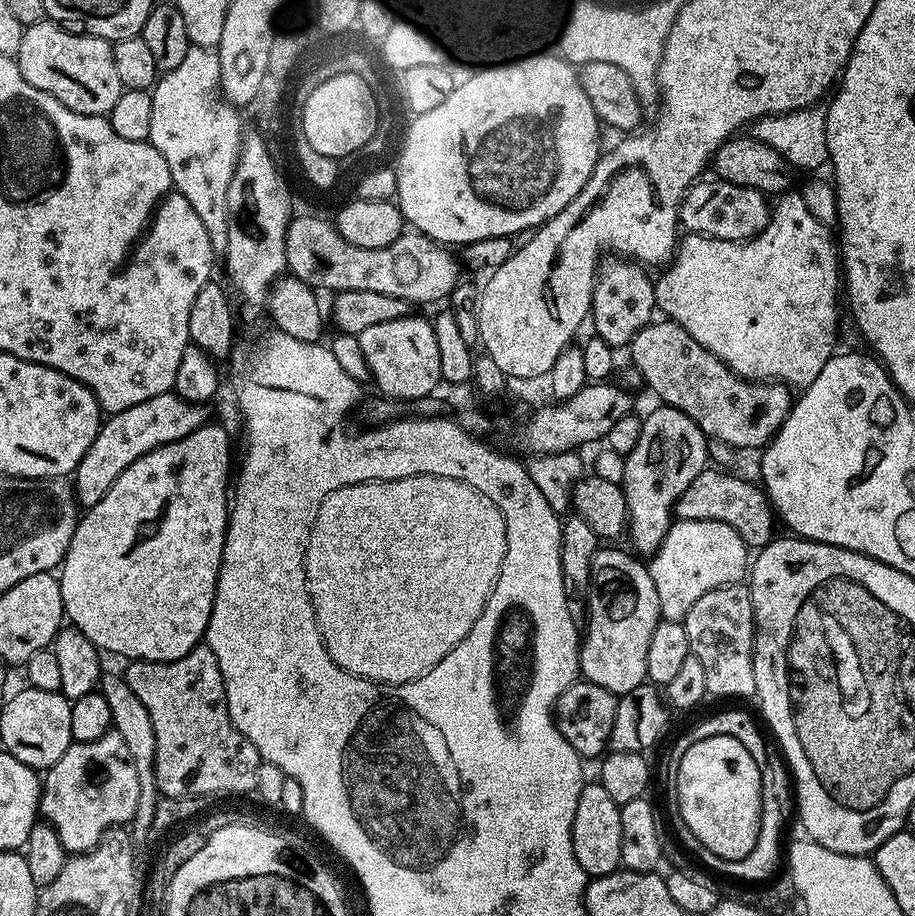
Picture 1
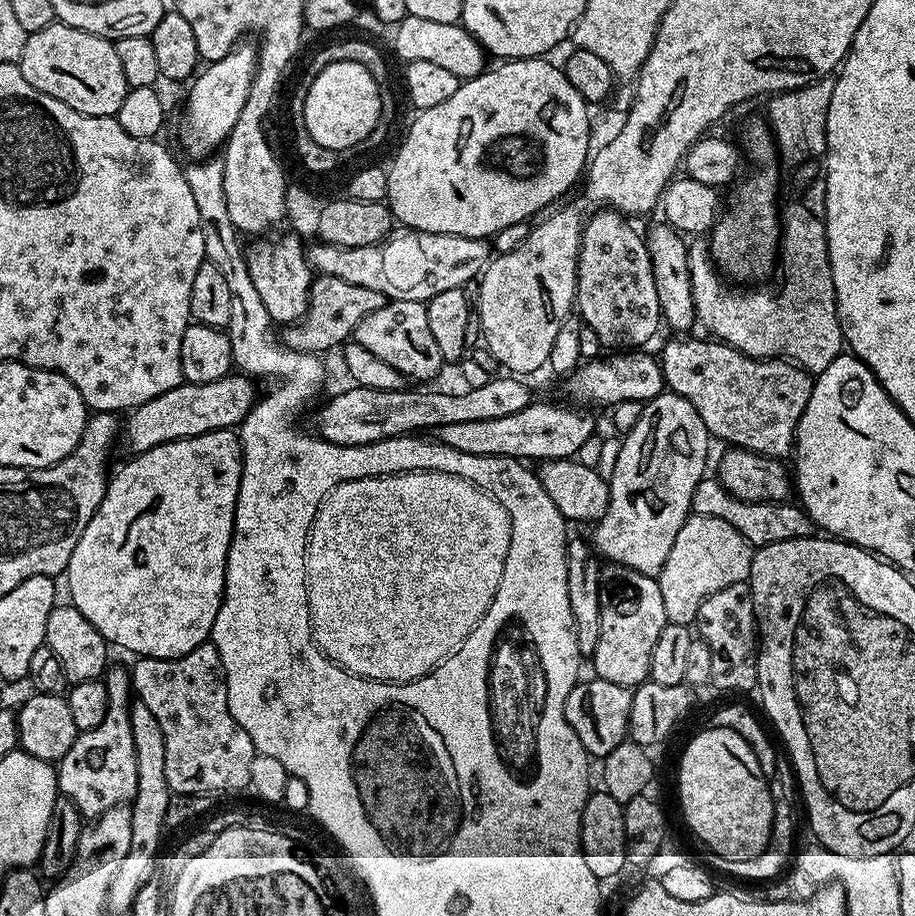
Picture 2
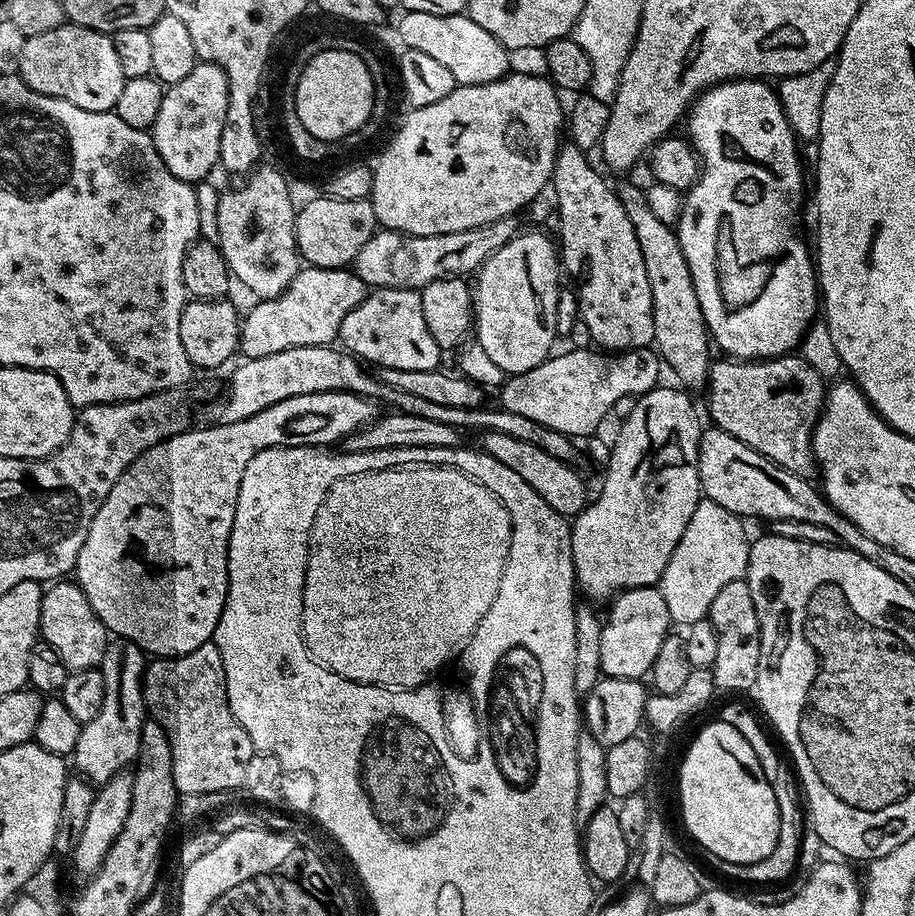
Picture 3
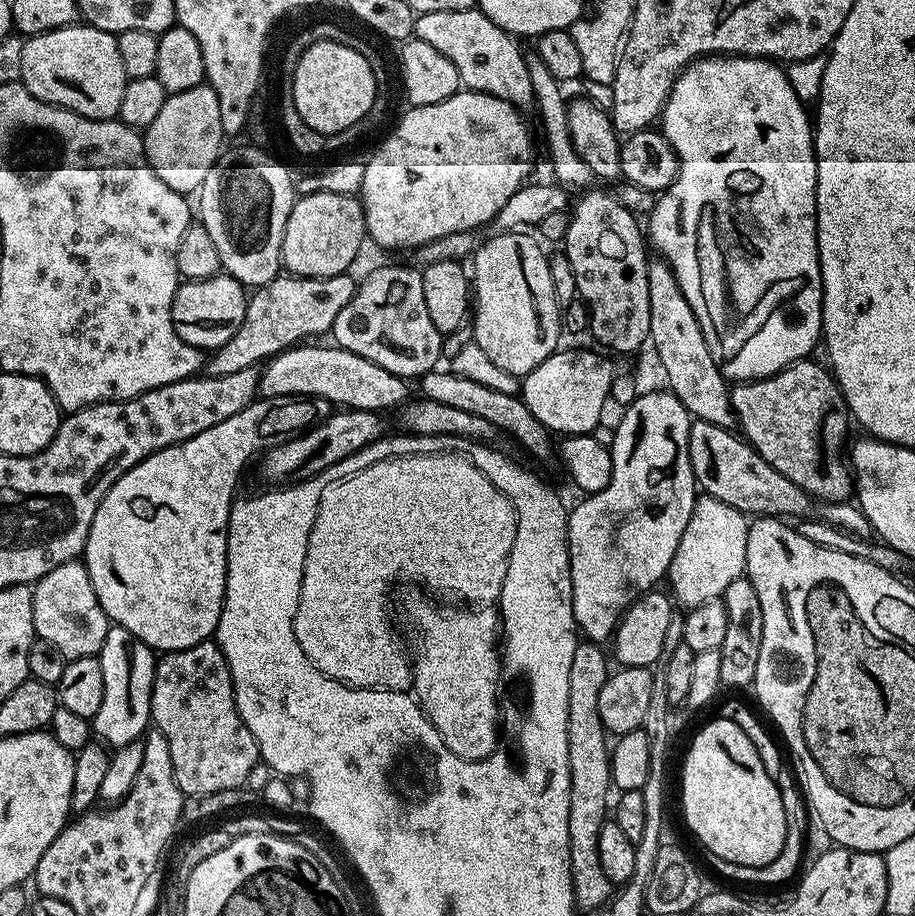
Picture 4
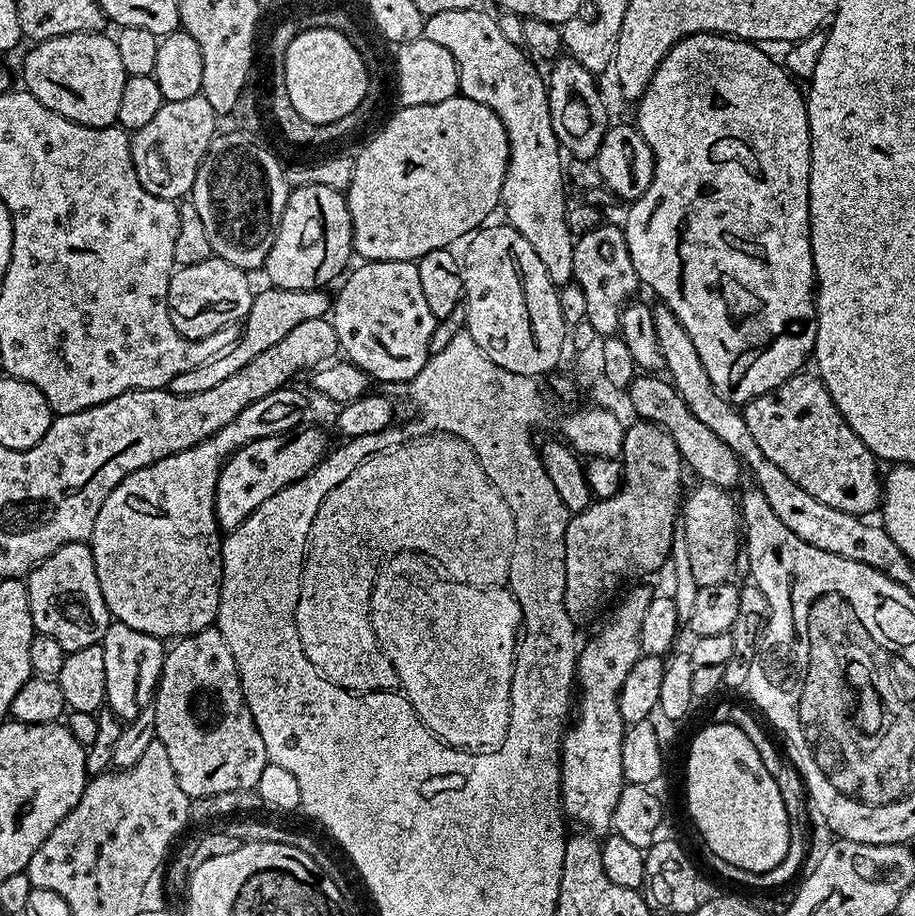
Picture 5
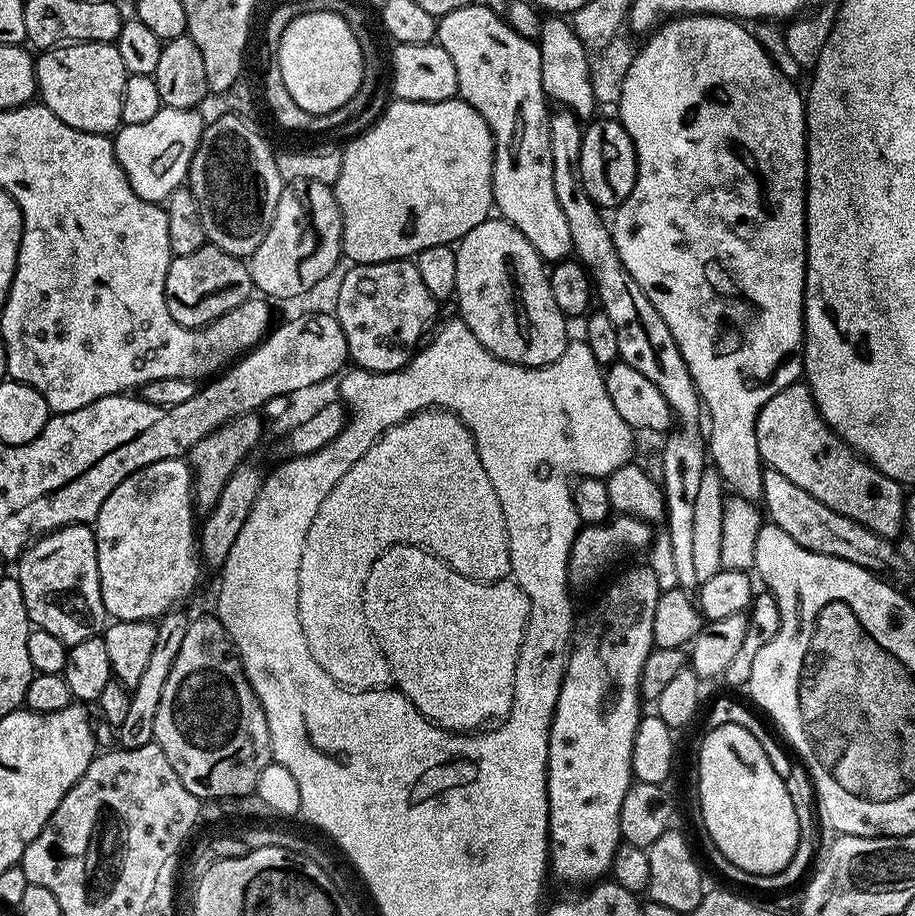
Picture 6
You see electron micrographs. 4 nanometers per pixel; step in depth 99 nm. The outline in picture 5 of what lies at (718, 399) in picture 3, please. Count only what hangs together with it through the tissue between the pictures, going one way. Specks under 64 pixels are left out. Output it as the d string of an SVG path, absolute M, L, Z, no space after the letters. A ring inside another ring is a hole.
M815 371L795 372L782 386L749 400L742 411L762 454L782 474L798 482L806 494L826 502L826 506L834 506L834 510L855 516L867 517L868 512L881 507L882 472L876 469L877 458L850 430L846 418L834 406L830 390L826 390Z

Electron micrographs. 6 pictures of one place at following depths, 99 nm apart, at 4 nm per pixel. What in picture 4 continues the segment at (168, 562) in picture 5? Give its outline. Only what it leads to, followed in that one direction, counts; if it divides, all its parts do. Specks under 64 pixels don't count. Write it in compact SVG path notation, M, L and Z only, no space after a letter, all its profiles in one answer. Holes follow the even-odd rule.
M283 396L282 398L257 398L246 406L246 410L238 410L234 418L226 418L226 422L218 422L218 426L210 426L210 430L202 430L202 434L194 434L194 438L183 440L169 448L158 450L150 454L142 462L138 462L129 472L124 472L118 482L102 498L98 506L98 514L94 514L94 522L90 526L88 541L82 553L82 563L88 569L90 582L94 586L94 594L98 594L98 602L102 610L108 615L109 621L115 627L130 630L134 638L146 642L157 653L177 652L186 650L190 646L198 646L215 633L226 594L226 574L228 573L228 523L232 506L237 499L236 483L244 472L244 467L251 462L252 456L259 457L269 448L278 447L288 440L303 435L309 429L322 423L330 415L330 405L327 400L317 396Z

